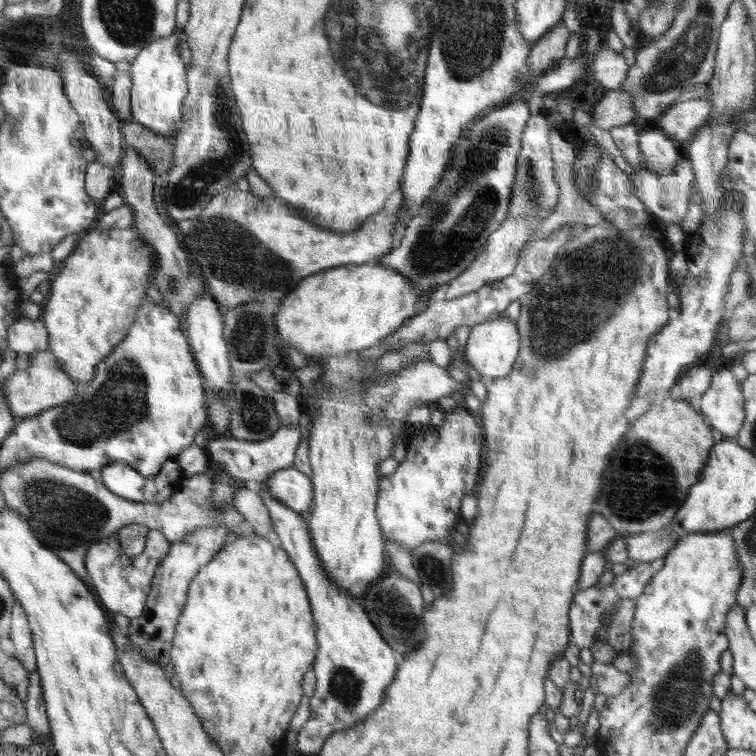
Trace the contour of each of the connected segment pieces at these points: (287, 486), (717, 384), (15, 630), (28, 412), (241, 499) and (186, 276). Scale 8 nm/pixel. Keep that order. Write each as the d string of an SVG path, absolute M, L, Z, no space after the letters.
M289 467L275 471L266 479L269 493L277 501L289 506L297 513L305 512L313 504L313 484L311 477L296 468Z
M729 366L724 370L720 368L713 373L708 390L701 396L699 407L708 424L722 438L734 439L742 429L745 420L744 395L742 394L741 384L735 379Z
M15 599L11 610L11 631L7 642L11 646L12 655L21 662L28 674L37 670L32 629L26 611L18 599Z
M50 351L29 355L30 364L26 369L17 369L3 383L4 398L16 418L34 418L36 414L63 405L78 392L78 384L63 369L60 360Z
M244 486L234 493L232 504L246 522L252 526L256 535L265 537L272 532L272 519L269 510L259 494Z
M124 148L122 162L119 167L118 190L133 212L132 228L140 235L140 238L153 250L154 267L151 273L152 284L163 296L162 306L166 307L172 314L175 314L183 324L187 315L188 307L194 299L202 293L207 292L206 284L192 275L188 264L186 264L186 254L178 246L172 228L168 227L160 217L156 205L153 201L154 190L153 170L149 162L137 150Z

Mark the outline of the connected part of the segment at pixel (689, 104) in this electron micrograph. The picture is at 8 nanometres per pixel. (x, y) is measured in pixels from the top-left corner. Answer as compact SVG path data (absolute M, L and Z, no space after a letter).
M690 99L672 105L652 123L669 136L682 150L711 113L709 99Z

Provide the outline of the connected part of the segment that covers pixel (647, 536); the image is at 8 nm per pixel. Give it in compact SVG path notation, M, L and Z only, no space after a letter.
M669 528L656 532L644 532L630 536L623 536L628 549L629 562L651 562L656 558L662 558L675 545L670 540Z

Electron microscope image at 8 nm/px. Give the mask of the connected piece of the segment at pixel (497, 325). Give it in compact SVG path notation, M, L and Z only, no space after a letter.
M508 316L489 320L479 325L472 325L469 337L463 347L464 360L475 368L487 381L506 376L517 359L520 348L520 335L517 324Z

